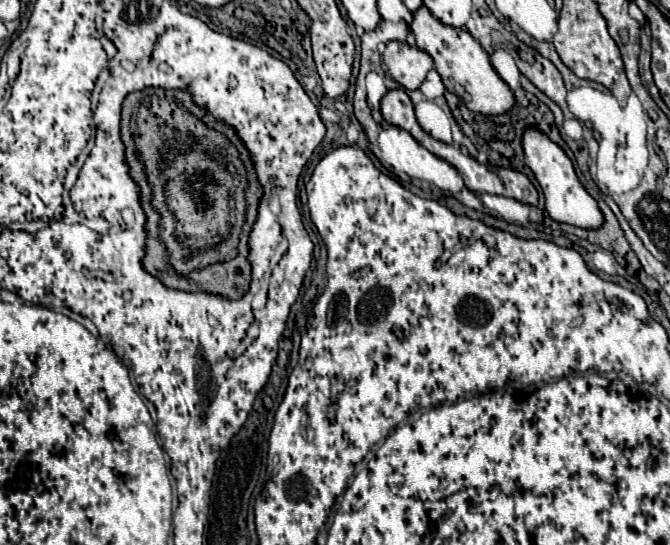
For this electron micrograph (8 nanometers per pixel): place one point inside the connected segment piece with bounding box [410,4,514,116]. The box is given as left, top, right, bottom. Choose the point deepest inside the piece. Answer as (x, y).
(459, 59)

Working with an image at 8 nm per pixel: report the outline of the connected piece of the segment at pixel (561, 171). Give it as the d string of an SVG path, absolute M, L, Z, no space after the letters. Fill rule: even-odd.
M536 126L528 128L528 132L524 132L522 148L524 148L526 164L534 172L534 176L536 176L542 192L544 192L546 210L548 210L550 218L556 220L556 222L572 224L572 226L598 228L602 224L604 216L602 216L596 200L580 184L580 180L578 180L578 176L574 172L572 160L566 156L566 152L558 144L554 144L546 132L540 132Z

